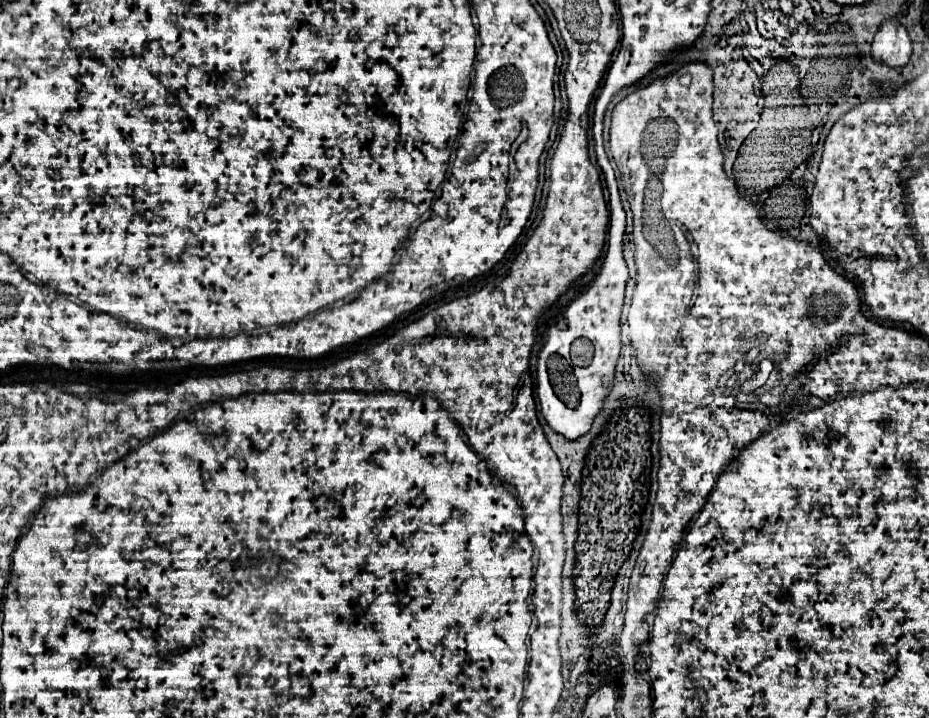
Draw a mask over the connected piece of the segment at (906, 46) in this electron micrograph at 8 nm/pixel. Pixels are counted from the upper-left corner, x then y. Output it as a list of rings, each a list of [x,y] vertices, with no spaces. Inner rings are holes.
[[[886,21],[874,37],[870,55],[888,67],[906,67],[912,55],[912,43],[906,29],[898,21]]]

